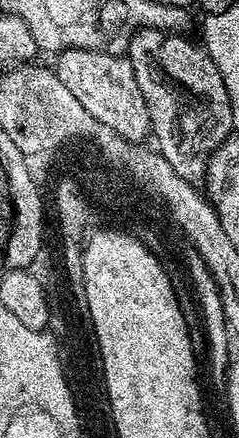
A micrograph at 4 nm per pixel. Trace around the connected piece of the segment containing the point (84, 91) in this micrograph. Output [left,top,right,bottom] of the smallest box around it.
[55,50,150,143]

